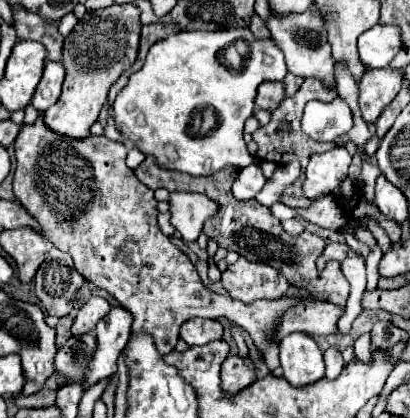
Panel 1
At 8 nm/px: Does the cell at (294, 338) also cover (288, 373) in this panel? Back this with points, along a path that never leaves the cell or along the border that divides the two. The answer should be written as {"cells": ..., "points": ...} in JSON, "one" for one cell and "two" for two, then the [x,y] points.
{"cells":"one","points":[[289,373]]}

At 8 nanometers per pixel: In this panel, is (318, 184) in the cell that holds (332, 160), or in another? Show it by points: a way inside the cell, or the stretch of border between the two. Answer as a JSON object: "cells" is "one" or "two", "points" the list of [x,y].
{"cells":"one","points":[[330,175]]}

